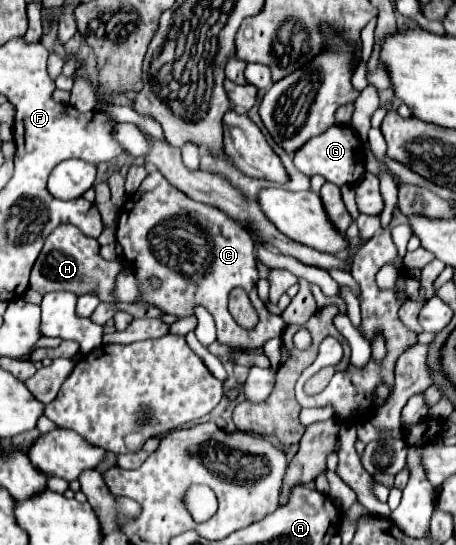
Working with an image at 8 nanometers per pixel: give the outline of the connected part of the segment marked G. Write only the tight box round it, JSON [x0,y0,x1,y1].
[294,125,364,186]

